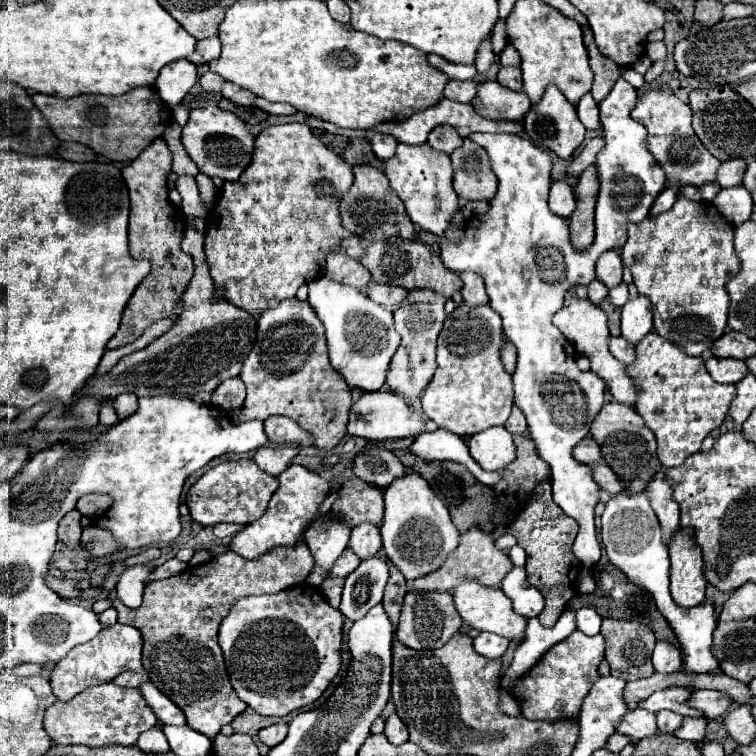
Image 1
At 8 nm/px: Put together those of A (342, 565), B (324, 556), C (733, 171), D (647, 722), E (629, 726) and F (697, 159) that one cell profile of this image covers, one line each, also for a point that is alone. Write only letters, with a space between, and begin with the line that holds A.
A
B
C
D E
F

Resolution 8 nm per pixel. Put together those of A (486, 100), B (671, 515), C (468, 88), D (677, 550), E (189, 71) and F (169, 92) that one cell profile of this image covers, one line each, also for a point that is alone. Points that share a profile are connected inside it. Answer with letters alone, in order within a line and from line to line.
A
B
C
D
E F

